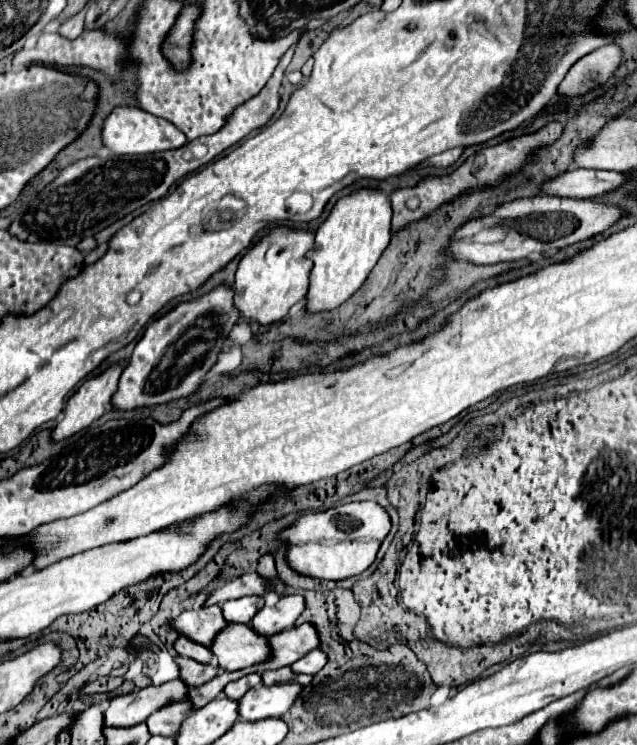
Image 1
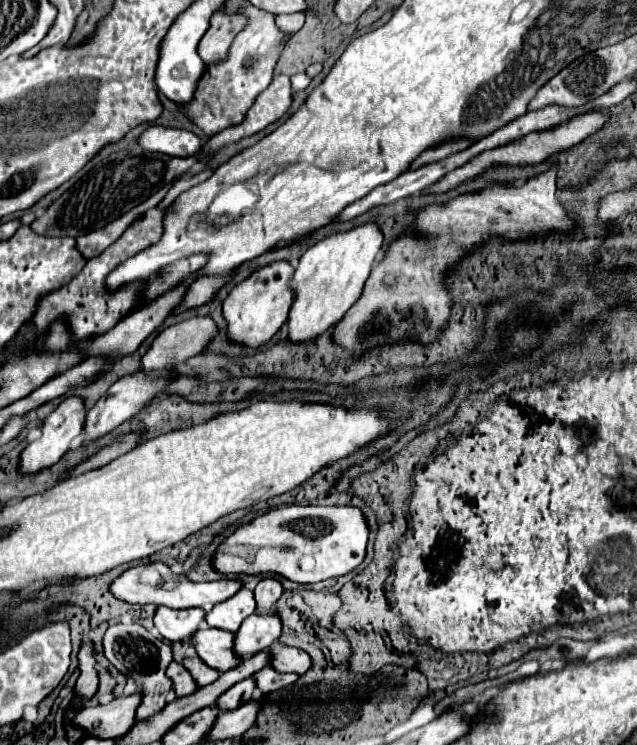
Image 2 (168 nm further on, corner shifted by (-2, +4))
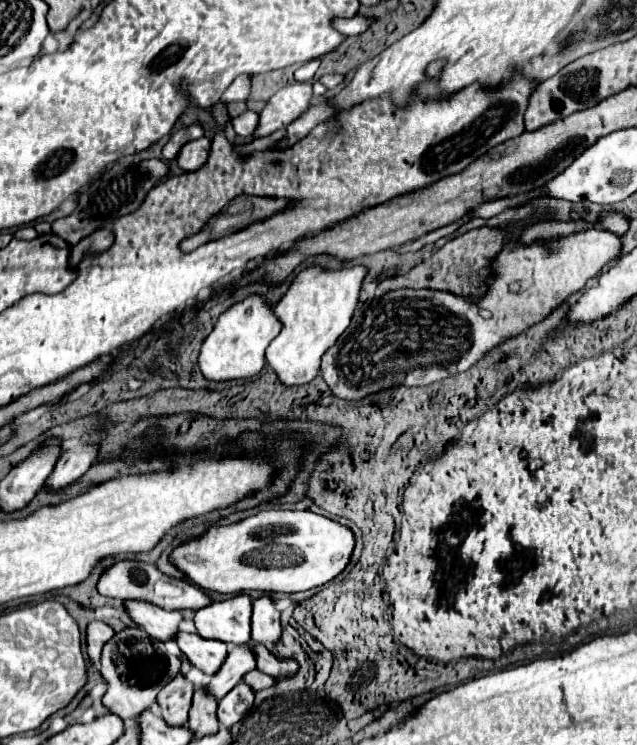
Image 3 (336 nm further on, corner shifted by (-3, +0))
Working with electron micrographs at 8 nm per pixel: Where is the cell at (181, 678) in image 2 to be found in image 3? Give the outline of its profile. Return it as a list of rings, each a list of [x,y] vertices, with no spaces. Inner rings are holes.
[[[178,674],[172,682],[168,682],[158,694],[158,704],[162,708],[162,716],[168,724],[180,726],[188,720],[188,710],[192,704],[194,686],[182,674]]]

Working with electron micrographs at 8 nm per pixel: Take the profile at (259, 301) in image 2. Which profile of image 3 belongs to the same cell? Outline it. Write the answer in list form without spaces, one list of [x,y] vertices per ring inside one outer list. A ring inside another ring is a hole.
[[[252,294],[230,306],[216,322],[200,350],[200,370],[208,380],[236,380],[258,374],[264,368],[264,354],[270,340],[280,332],[282,322],[274,314],[274,306],[262,296]]]

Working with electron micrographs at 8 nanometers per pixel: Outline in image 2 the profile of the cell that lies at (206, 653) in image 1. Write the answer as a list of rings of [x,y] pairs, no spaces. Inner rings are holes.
[[[199,656],[187,660],[187,662],[185,662],[185,668],[191,672],[197,688],[203,688],[203,686],[207,686],[207,684],[213,684],[213,682],[217,680],[219,672],[213,670],[213,668],[209,668],[207,664],[203,664],[203,662],[197,660],[197,658],[199,658]]]

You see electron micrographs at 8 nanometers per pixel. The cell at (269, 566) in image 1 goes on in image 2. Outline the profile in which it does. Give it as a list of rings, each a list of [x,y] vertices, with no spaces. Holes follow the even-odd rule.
[[[261,580],[255,586],[255,600],[257,600],[255,614],[269,614],[277,604],[277,600],[281,598],[281,592],[283,588],[279,580]]]

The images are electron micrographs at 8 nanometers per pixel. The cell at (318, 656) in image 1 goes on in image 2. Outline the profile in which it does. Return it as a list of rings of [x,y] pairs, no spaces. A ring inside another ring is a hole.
[[[273,644],[273,664],[277,672],[293,672],[293,674],[305,674],[311,666],[311,658],[307,652],[283,644]]]

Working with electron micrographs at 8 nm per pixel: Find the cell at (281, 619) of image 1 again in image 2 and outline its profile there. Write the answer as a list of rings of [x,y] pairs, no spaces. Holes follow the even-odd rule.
[[[275,614],[267,616],[249,616],[245,624],[241,624],[239,632],[235,634],[235,646],[233,652],[237,652],[237,658],[249,658],[265,648],[269,648],[273,642],[277,642],[281,636],[281,620]]]

